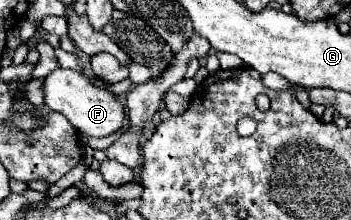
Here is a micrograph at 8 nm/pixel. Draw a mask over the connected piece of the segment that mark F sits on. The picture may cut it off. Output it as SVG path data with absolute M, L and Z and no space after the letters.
M58 67L44 79L42 89L44 89L44 103L52 111L64 115L72 123L72 127L76 127L82 135L106 137L106 135L116 133L124 125L126 113L124 113L122 103L108 91L96 89L92 81L80 71Z

